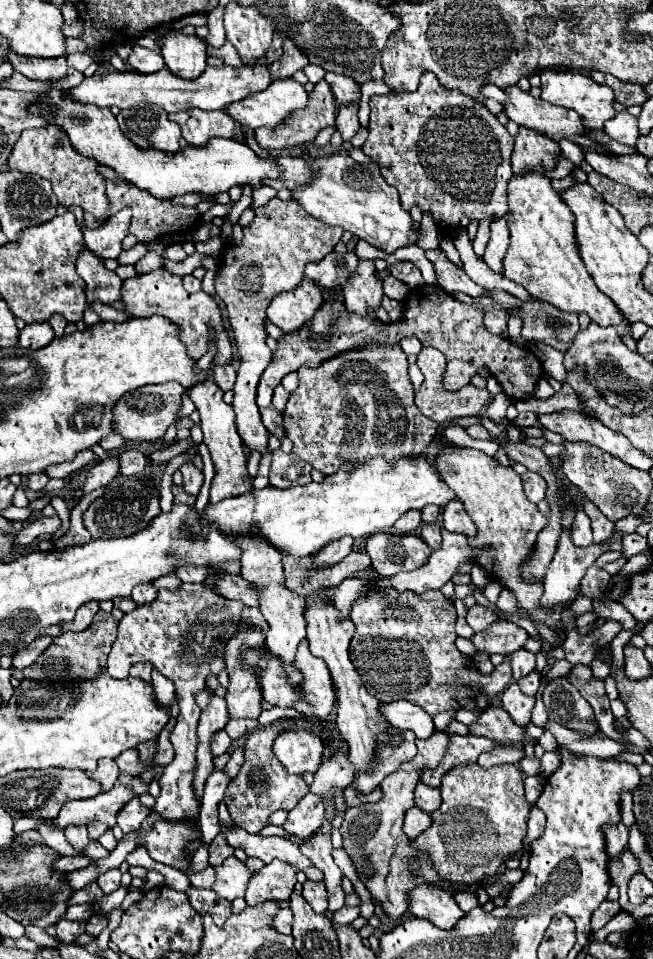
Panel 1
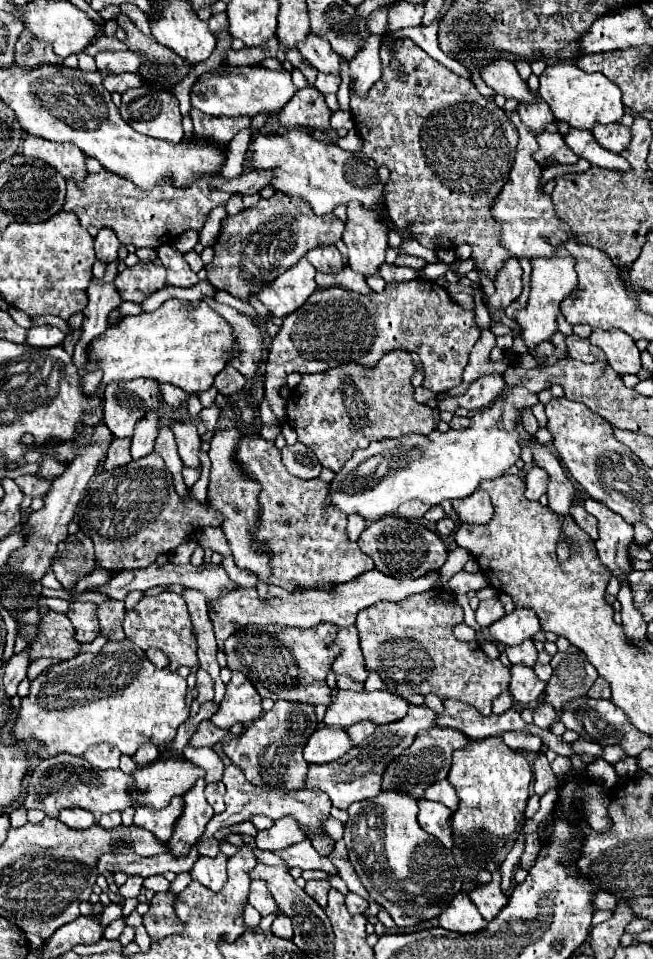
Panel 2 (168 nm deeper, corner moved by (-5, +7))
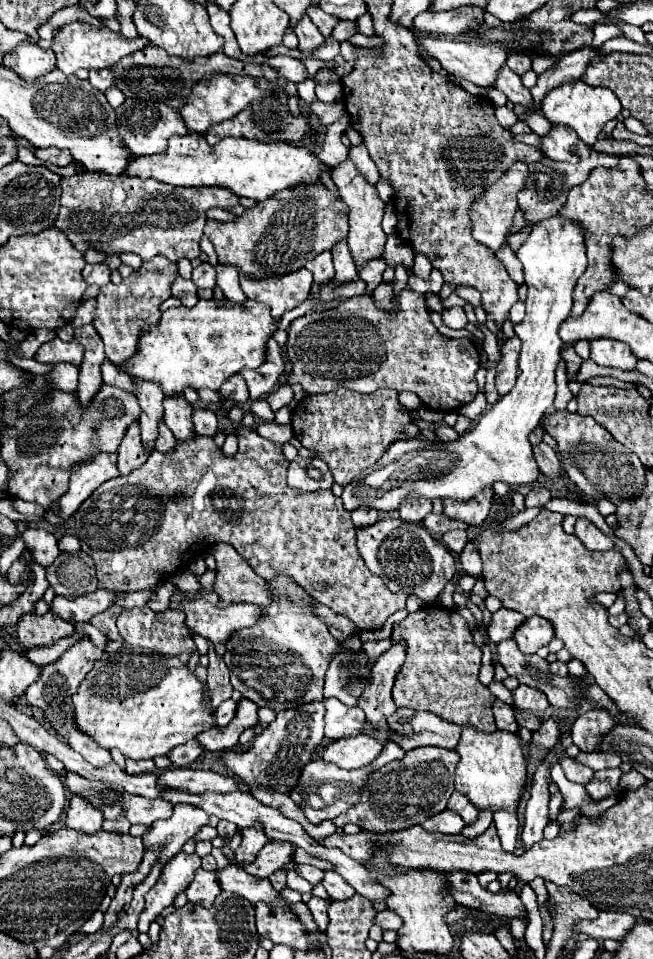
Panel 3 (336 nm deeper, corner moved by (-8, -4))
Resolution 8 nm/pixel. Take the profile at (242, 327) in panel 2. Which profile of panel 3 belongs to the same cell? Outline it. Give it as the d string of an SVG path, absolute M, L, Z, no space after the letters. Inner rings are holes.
M270 338L268 344L266 344L266 360L264 360L264 364L260 368L243 368L240 371L240 376L250 386L248 388L250 398L258 400L260 396L268 394L276 386L282 370L284 370L284 360L282 360L282 354L280 354L280 346L278 346L278 342L274 338Z

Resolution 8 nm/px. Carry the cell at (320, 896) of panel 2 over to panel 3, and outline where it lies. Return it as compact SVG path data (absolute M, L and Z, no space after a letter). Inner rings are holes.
M312 896L312 900L308 902L308 908L310 908L320 930L326 930L326 926L328 926L328 914L326 914L328 906L330 906L330 900L322 900L322 898L316 898L316 896Z

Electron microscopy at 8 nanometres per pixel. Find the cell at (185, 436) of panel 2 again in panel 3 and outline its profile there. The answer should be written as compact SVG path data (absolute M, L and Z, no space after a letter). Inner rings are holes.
M184 398L164 400L164 422L178 442L188 442L196 436L192 422L192 408L186 404Z

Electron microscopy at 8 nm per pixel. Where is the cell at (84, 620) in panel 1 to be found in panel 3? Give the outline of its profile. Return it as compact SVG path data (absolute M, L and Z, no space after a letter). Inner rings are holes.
M82 636L70 650L66 650L56 662L52 664L46 664L40 668L40 676L34 684L28 686L26 690L26 702L30 706L38 706L44 710L44 716L48 720L48 724L76 750L80 752L92 766L96 768L102 768L106 764L112 764L112 756L108 750L96 746L96 742L92 742L92 738L88 738L86 734L80 734L76 730L76 726L72 726L72 700L70 696L78 690L78 684L82 682L82 678L92 670L94 662L98 658L102 658L102 648L98 648L88 636Z

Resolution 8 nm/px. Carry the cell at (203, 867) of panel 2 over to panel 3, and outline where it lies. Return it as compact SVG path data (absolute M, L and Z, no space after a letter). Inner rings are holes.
M196 870L196 876L192 884L186 888L186 896L190 902L196 902L204 908L210 908L214 904L214 898L222 892L216 870Z

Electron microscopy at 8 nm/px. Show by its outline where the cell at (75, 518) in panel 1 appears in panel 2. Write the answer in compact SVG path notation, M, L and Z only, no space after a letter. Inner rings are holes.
M79 531L77 535L69 535L61 543L53 559L53 573L61 587L69 591L77 575L89 575L89 571L93 571L93 563L95 563L93 543Z

